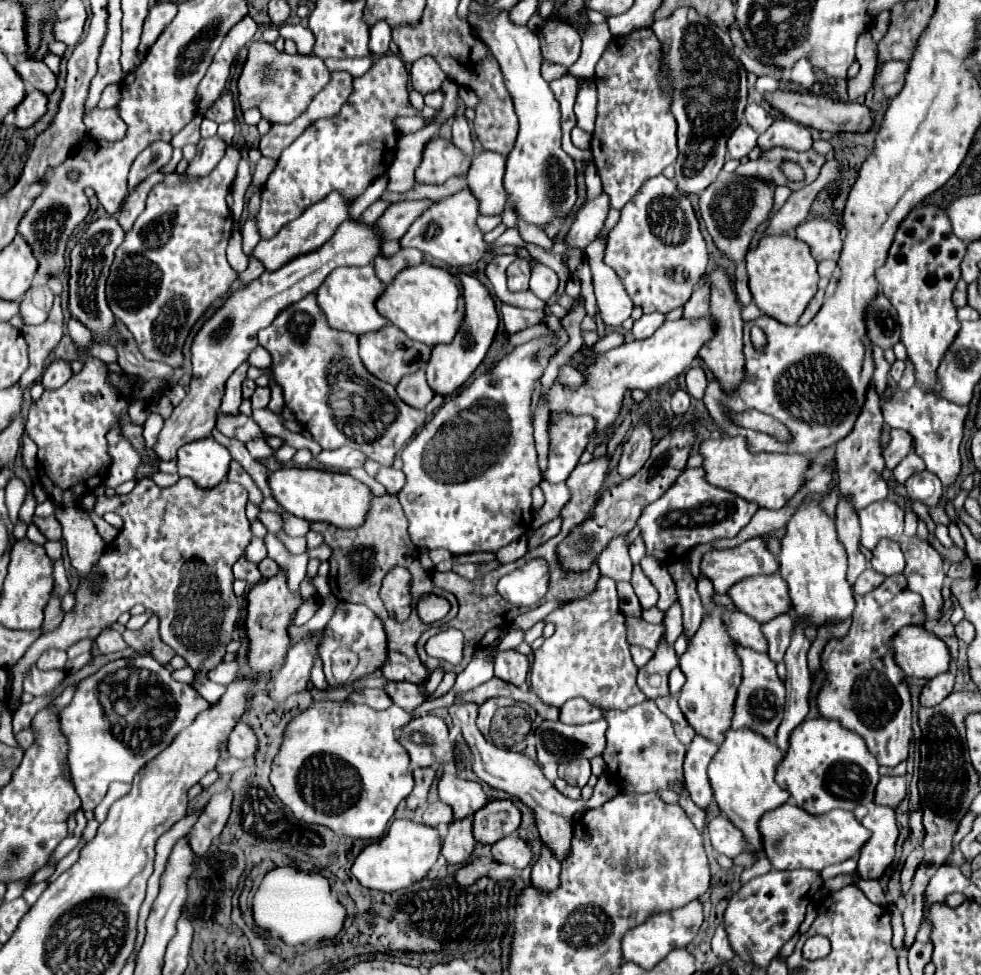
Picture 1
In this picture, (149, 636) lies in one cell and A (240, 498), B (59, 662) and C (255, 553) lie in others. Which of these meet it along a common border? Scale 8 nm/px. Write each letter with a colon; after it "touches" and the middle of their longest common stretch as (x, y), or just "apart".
A: touches (161, 638)
B: apart
C: apart

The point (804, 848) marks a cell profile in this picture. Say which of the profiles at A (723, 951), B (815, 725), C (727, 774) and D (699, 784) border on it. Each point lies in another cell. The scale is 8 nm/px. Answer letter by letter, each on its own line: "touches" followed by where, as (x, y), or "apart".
A: apart
B: touches (819, 814)
C: touches (759, 820)
D: apart

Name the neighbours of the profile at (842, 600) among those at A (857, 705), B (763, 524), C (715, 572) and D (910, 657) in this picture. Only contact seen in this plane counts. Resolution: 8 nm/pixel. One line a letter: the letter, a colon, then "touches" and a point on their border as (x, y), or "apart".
A: touches (855, 605)
B: touches (791, 516)
C: touches (779, 564)
D: apart

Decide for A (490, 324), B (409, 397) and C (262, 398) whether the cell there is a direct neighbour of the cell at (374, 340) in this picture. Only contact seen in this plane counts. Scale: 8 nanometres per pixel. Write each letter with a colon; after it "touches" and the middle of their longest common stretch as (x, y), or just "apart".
A: touches (428, 358)
B: touches (407, 374)
C: apart

